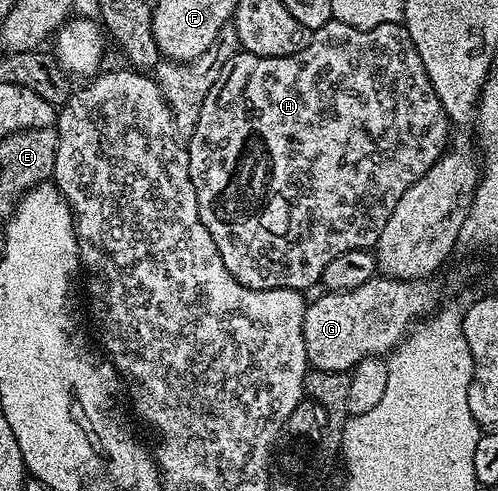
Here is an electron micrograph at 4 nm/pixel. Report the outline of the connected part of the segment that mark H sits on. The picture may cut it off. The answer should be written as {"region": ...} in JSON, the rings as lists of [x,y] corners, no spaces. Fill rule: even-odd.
{"region":[[[332,18],[325,26],[310,33],[307,45],[302,50],[288,56],[258,56],[252,52],[236,51],[231,60],[225,62],[221,78],[217,78],[213,90],[205,94],[201,118],[197,118],[197,126],[185,147],[189,158],[189,174],[197,190],[201,222],[213,238],[221,254],[221,262],[225,262],[225,270],[229,270],[229,274],[233,274],[241,286],[253,290],[303,290],[322,281],[325,266],[329,266],[337,254],[362,248],[374,249],[377,238],[381,238],[381,230],[385,230],[385,222],[389,222],[389,214],[393,214],[397,202],[401,202],[401,194],[405,194],[405,190],[409,190],[409,186],[413,186],[413,182],[424,176],[448,151],[447,139],[451,131],[452,122],[429,82],[429,74],[421,62],[421,54],[417,54],[417,46],[413,46],[402,23],[354,28]]]}

